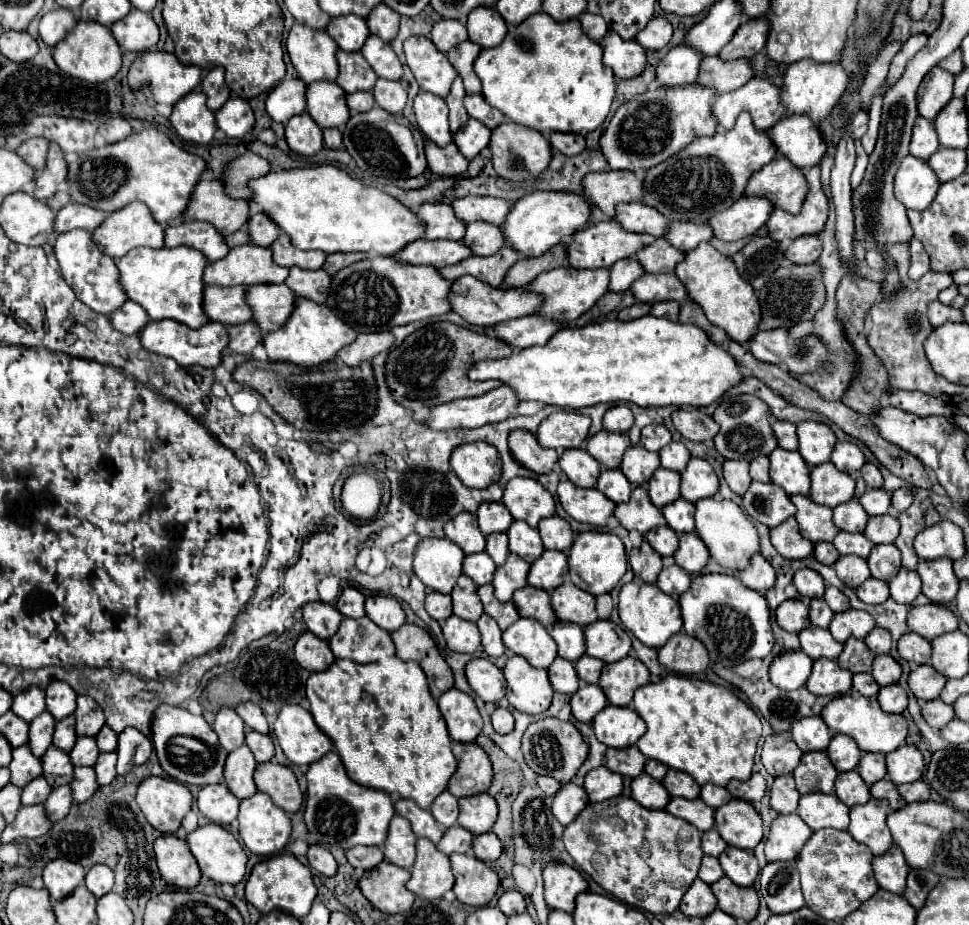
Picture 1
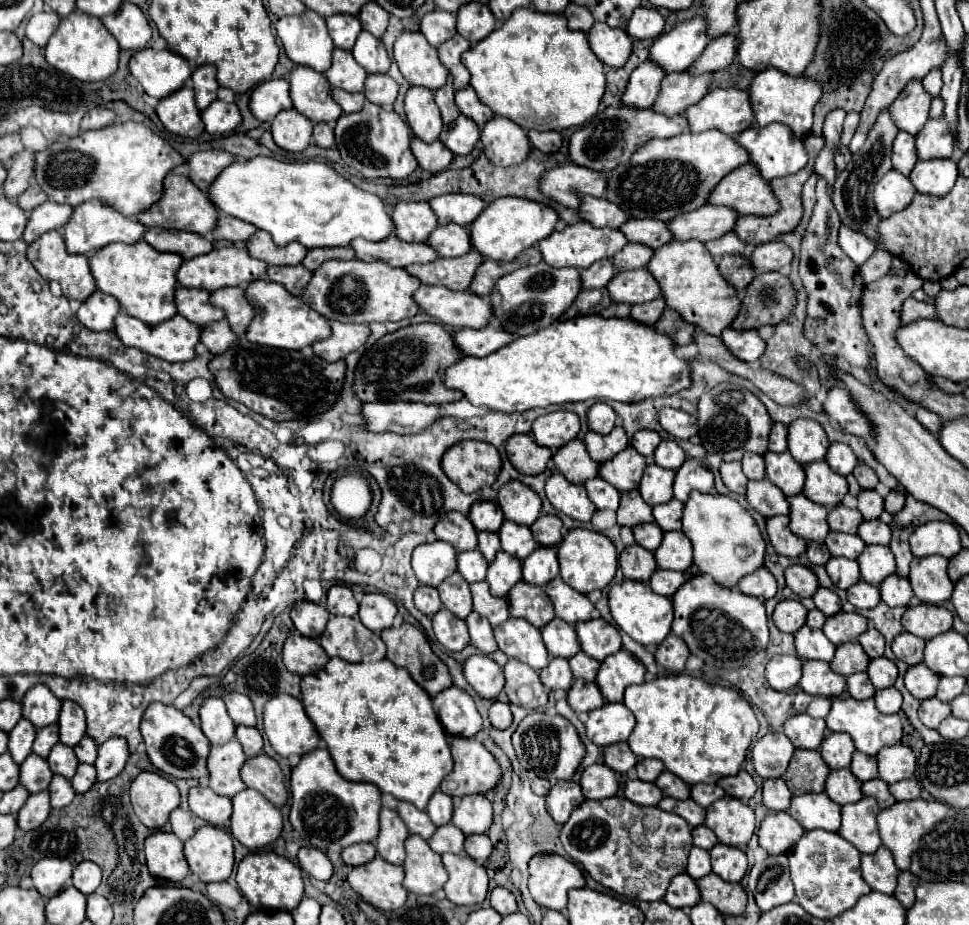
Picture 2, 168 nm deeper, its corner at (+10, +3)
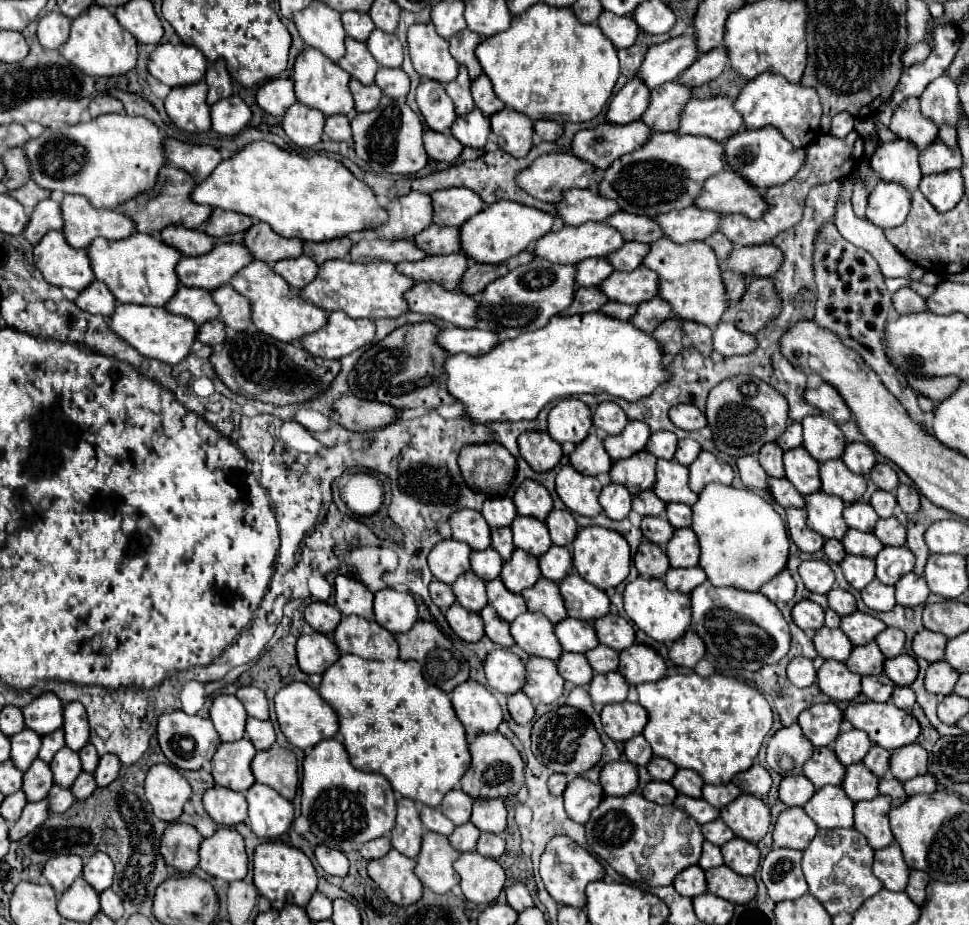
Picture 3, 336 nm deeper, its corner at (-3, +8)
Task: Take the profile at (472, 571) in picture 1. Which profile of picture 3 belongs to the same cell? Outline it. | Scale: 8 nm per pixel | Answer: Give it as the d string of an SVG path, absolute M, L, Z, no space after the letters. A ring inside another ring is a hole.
M487 548L487 550L479 550L479 552L473 552L471 554L471 570L485 582L489 580L495 580L501 572L501 556L493 550L493 548Z

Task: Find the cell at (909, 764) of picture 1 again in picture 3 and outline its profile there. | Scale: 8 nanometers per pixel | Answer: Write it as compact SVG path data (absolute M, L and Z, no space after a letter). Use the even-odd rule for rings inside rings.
M907 744L891 752L890 772L897 780L907 782L927 772L927 750L921 744Z

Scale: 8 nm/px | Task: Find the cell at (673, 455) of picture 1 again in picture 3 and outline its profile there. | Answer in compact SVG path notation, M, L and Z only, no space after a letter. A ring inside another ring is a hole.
M685 438L685 440L679 440L679 442L677 442L675 460L677 460L679 464L683 464L683 466L689 466L689 464L697 458L699 452L701 452L701 446L699 446L695 440Z

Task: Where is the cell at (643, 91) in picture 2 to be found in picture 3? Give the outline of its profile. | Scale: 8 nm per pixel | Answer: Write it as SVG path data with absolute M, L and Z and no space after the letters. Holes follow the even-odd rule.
M635 76L611 100L607 120L615 124L627 124L639 120L643 116L643 110L647 110L649 98L651 98L651 90L647 90L647 86L643 86L643 80Z

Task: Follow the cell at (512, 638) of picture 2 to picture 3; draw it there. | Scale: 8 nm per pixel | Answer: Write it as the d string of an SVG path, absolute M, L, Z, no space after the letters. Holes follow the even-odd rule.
M525 612L511 622L511 636L527 654L559 660L563 648L553 632L553 624L541 612Z

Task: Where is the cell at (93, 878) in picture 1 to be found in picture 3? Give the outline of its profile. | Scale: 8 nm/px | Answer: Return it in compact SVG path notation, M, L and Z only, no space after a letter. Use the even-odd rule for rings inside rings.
M97 852L83 866L83 878L97 890L103 892L113 884L113 862L107 854Z

